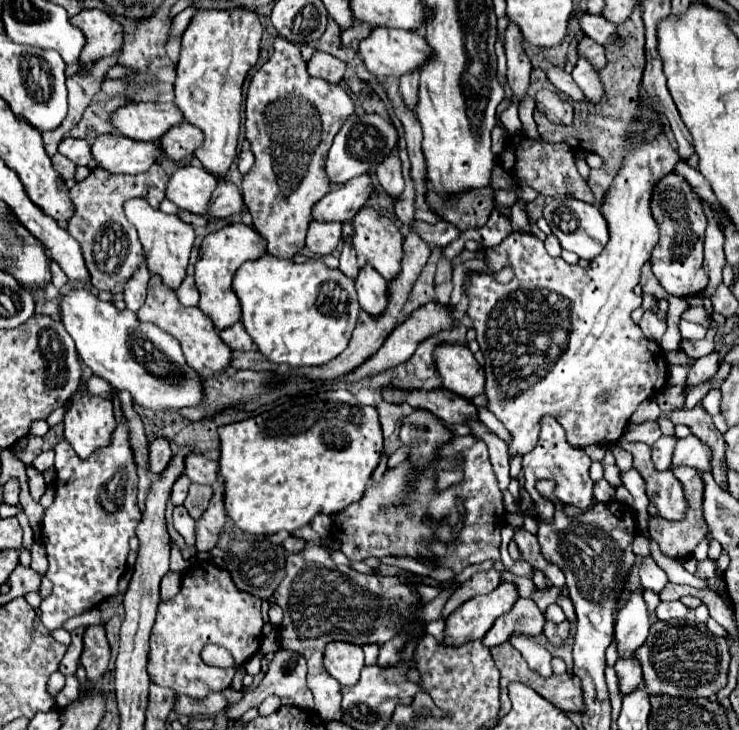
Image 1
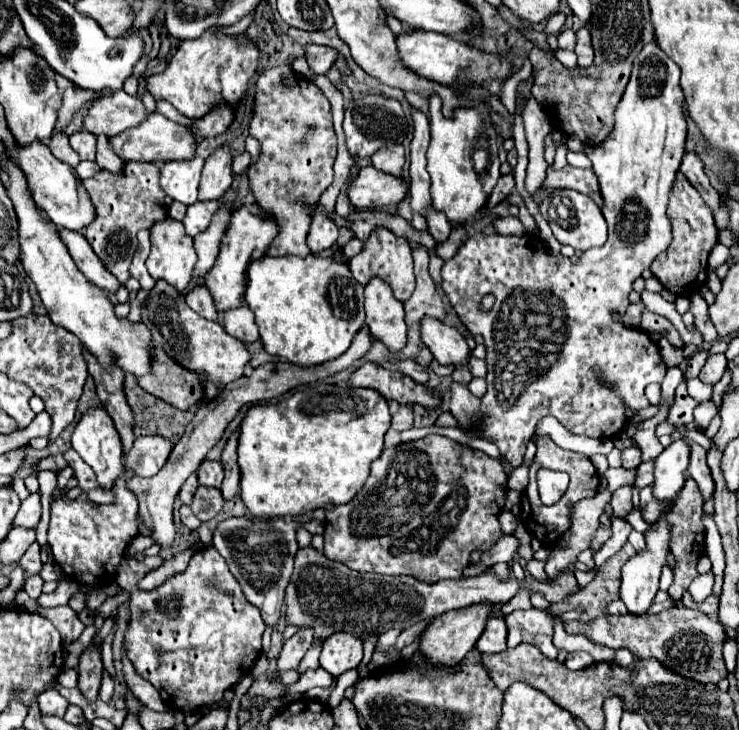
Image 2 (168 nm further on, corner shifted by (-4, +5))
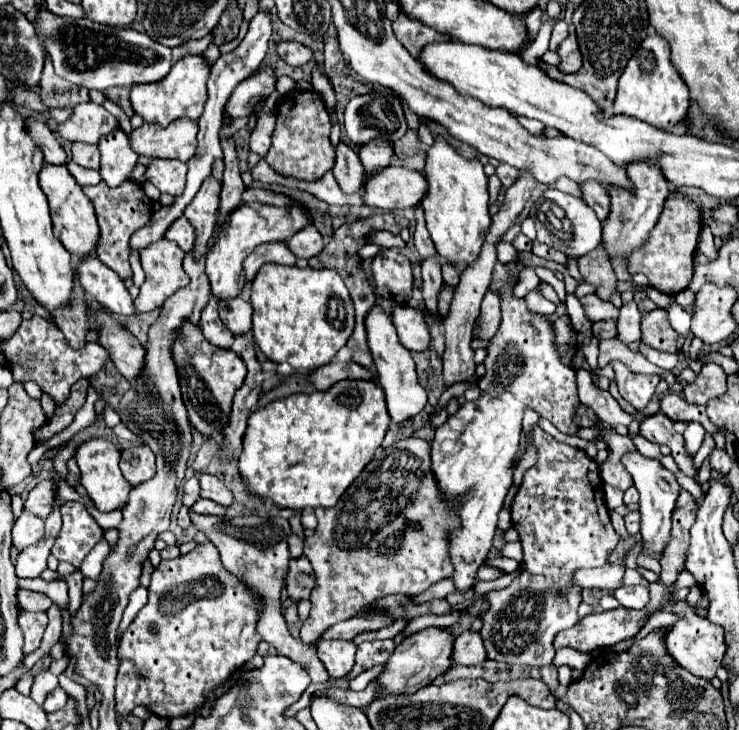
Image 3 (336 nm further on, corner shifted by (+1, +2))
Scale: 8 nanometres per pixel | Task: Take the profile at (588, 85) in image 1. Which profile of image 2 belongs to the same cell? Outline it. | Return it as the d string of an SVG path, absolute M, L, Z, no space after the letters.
M558 48L555 50L555 57L564 65L564 67L570 67L570 69L578 67L577 56L574 51L565 51Z

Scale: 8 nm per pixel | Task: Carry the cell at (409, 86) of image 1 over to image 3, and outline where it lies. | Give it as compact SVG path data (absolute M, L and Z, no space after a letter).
M421 206L415 208L415 218L417 218L417 228L415 228L415 234L413 234L413 242L415 242L415 248L421 256L421 262L425 262L427 258L433 258L437 254L437 250L433 248L433 242L429 238L427 228L425 228L425 218L423 218Z

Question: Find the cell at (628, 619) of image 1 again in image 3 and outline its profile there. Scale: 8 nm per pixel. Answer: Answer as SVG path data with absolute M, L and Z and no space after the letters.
M633 450L633 452L627 452L623 458L621 458L623 466L627 468L627 472L631 474L633 482L635 482L635 488L639 492L639 512L641 512L641 538L645 540L645 548L643 552L649 554L649 556L655 556L655 558L661 558L663 554L663 548L669 540L669 530L671 530L671 512L675 508L675 500L679 496L679 484L675 480L675 476L665 470L661 466L659 460L653 460L653 458L647 458L643 456L641 452Z

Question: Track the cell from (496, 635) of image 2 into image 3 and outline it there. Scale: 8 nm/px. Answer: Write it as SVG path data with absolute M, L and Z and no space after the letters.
M465 630L461 636L455 638L453 642L455 666L477 666L483 660L487 660L487 656L485 656L485 648L483 648L483 640L479 632Z

